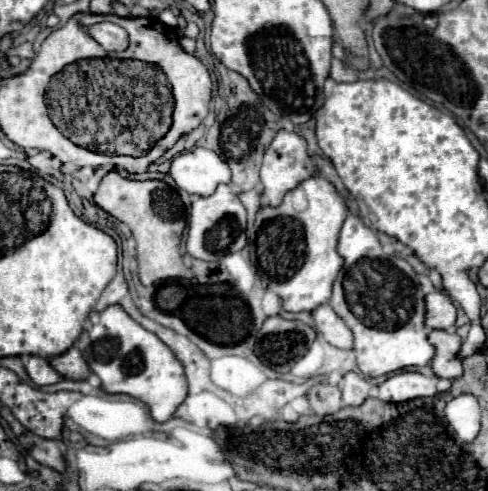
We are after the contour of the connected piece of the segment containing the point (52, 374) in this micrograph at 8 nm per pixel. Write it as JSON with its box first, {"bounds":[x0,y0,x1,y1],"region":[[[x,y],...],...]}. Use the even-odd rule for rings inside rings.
{"bounds":[26,357,62,385],"region":[[[28,357],[26,361],[26,371],[30,375],[30,379],[36,383],[36,385],[52,385],[52,383],[58,383],[62,377],[50,367],[50,363],[44,359],[44,357]]]}

